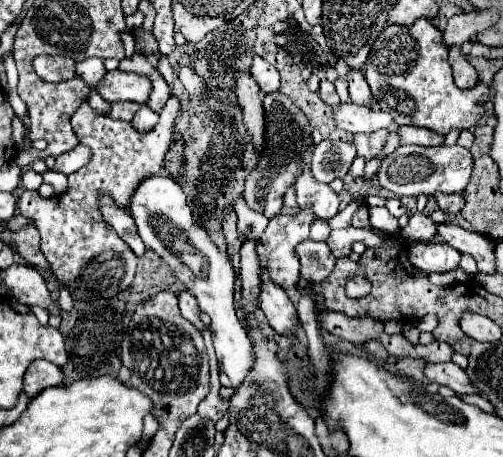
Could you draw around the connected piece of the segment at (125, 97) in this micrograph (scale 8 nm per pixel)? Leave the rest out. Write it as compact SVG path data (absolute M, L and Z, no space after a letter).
M107 71L105 77L99 81L95 91L105 99L105 101L137 101L145 103L149 99L151 91L151 81L135 75L135 73L125 73L125 71Z

